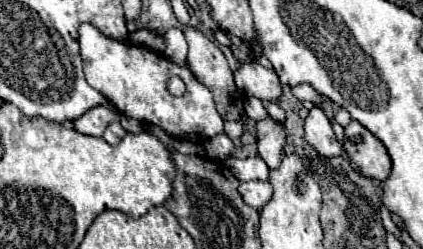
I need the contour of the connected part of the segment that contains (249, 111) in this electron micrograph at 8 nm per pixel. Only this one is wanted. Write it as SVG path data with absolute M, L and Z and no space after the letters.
M248 96L248 98L246 98L244 110L246 110L246 116L252 118L252 120L260 120L260 118L266 114L262 102L260 102L258 98L254 98L254 96Z

